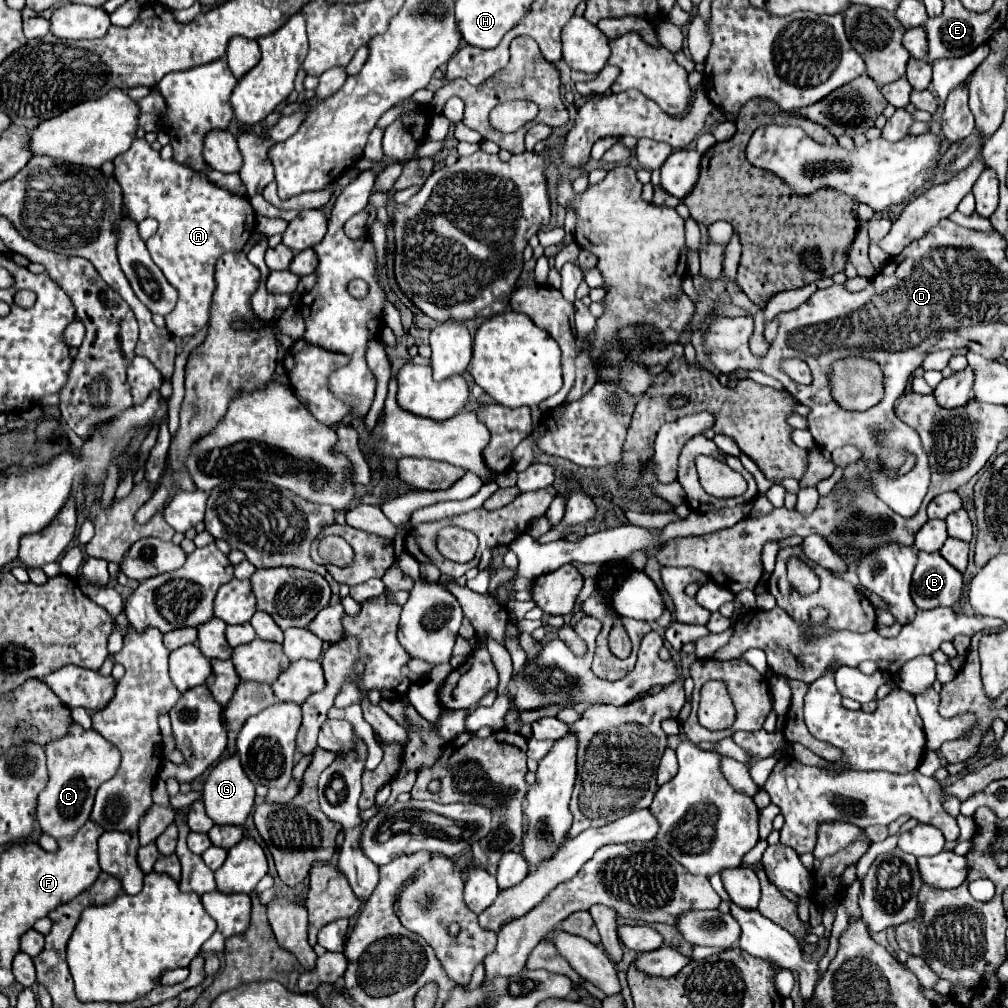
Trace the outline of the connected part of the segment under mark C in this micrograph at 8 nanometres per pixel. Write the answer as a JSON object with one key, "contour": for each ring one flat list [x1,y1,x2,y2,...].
{"contour":[[72,720,66,736,46,744,46,758,50,780,38,796,36,818,40,828,58,840,60,836,74,836,74,832,78,832,90,818,94,794,102,782,116,774,120,766,120,752,96,730,84,730]]}

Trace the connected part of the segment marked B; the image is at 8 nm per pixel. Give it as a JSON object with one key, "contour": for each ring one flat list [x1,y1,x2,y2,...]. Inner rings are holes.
{"contour":[[918,552,912,576,912,600,920,610,952,606,962,596,962,574,938,552]]}

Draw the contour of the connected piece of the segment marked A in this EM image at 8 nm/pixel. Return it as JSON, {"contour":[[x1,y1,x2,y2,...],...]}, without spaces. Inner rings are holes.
{"contour":[[140,138,132,142,130,150,126,150,114,160,114,166,116,166,114,178,122,186,124,208,128,216,134,218,136,222,144,218,158,220,158,230,152,238,146,240,146,248,154,264,164,272,166,280,178,290,178,304,174,312,166,316,166,326,178,338,194,336,202,326,208,324,208,318,210,318,210,302,212,302,212,292,216,288,214,266,222,254,241,251,248,242,248,238,254,234,256,230,254,208,250,206,250,200,246,196,236,196,236,194,232,196,232,192,212,184,204,174,194,172,186,166,180,166,174,160,162,160,160,154,152,150,146,140,140,140]]}

